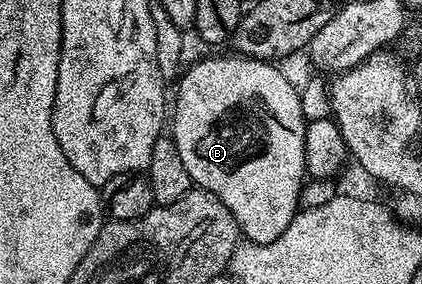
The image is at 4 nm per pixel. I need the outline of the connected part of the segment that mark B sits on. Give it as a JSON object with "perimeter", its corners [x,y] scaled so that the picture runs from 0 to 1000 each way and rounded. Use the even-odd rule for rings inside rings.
{"perimeter":[[[550,194],[552,201],[486,201],[467,215],[457,232],[441,239],[427,261],[417,289],[419,359],[405,370],[405,479],[415,518],[424,518],[424,560],[434,560],[434,588],[443,588],[443,616],[450,641],[469,665],[486,665],[500,687],[509,687],[547,743],[557,785],[571,803],[571,827],[581,849],[600,849],[609,863],[642,856],[680,813],[690,771],[709,743],[713,701],[713,655],[727,634],[723,606],[723,447],[725,419],[711,384],[711,324],[706,303],[694,303],[661,246],[654,225],[633,215],[611,215],[592,197]]]}

